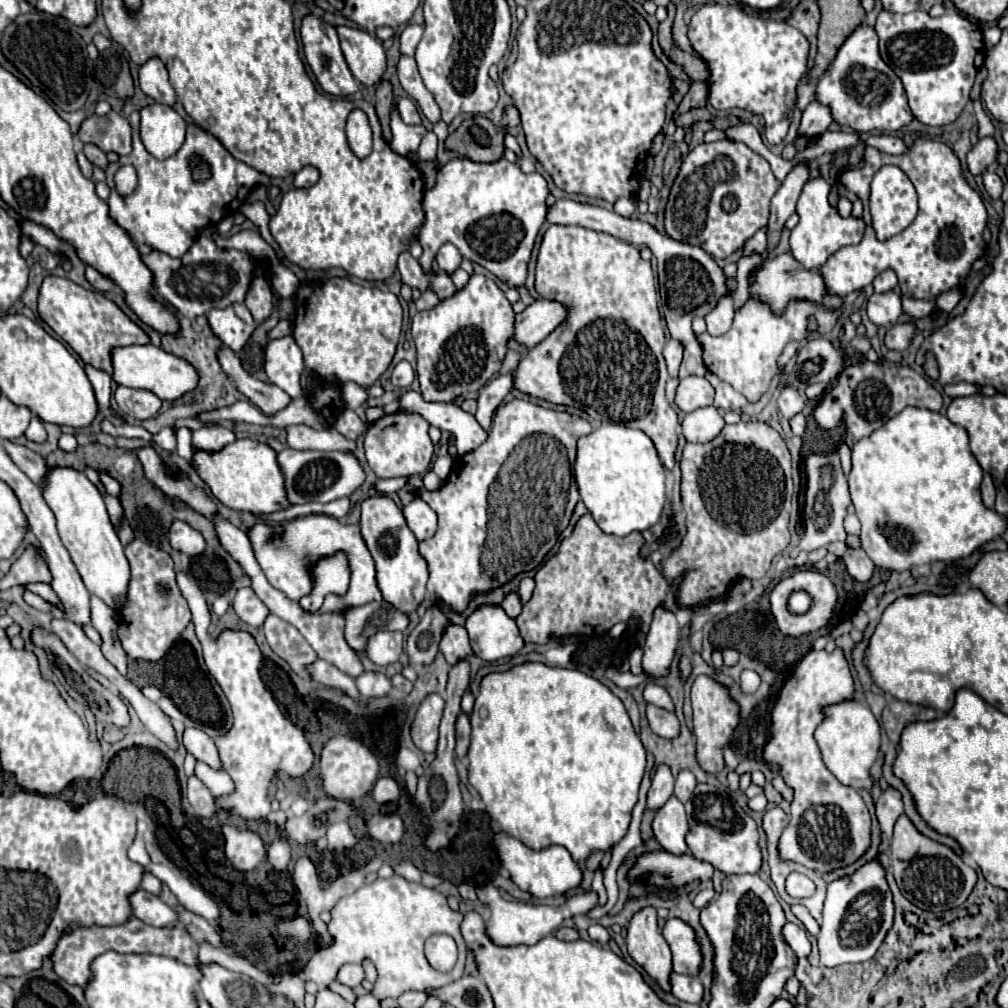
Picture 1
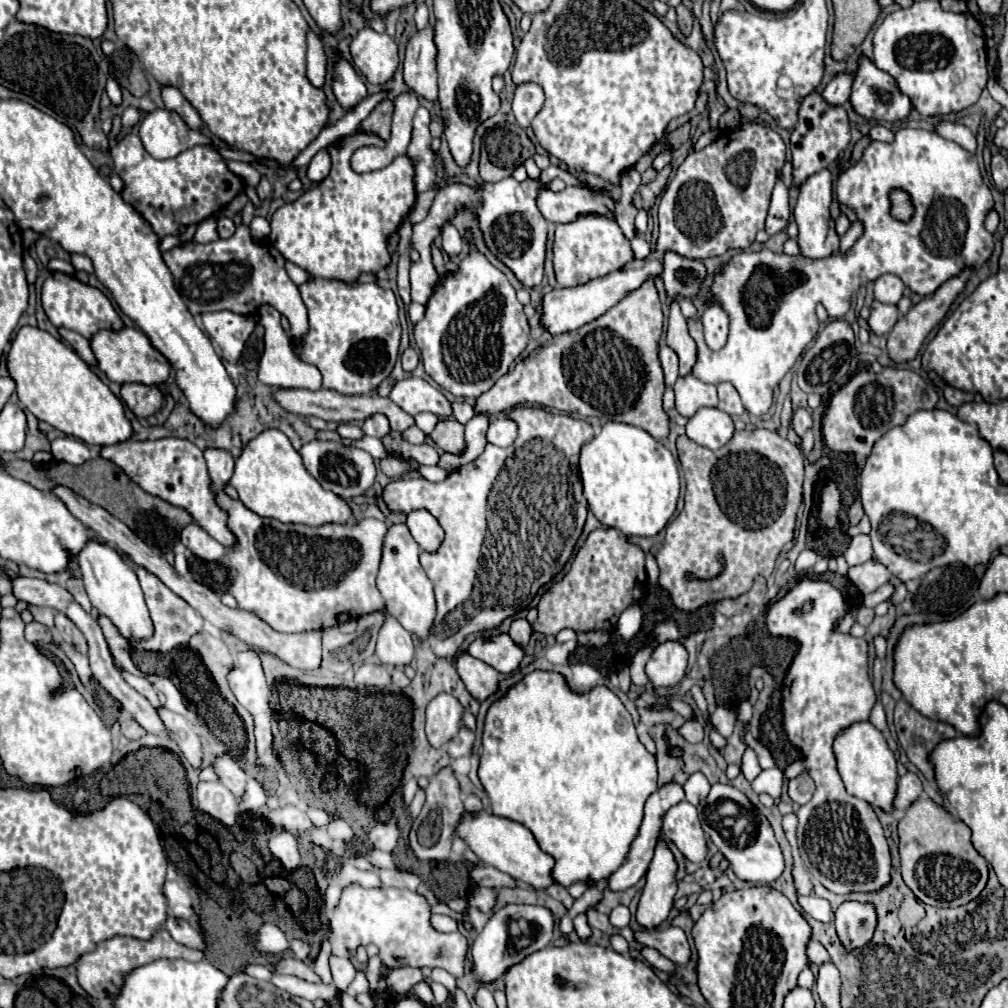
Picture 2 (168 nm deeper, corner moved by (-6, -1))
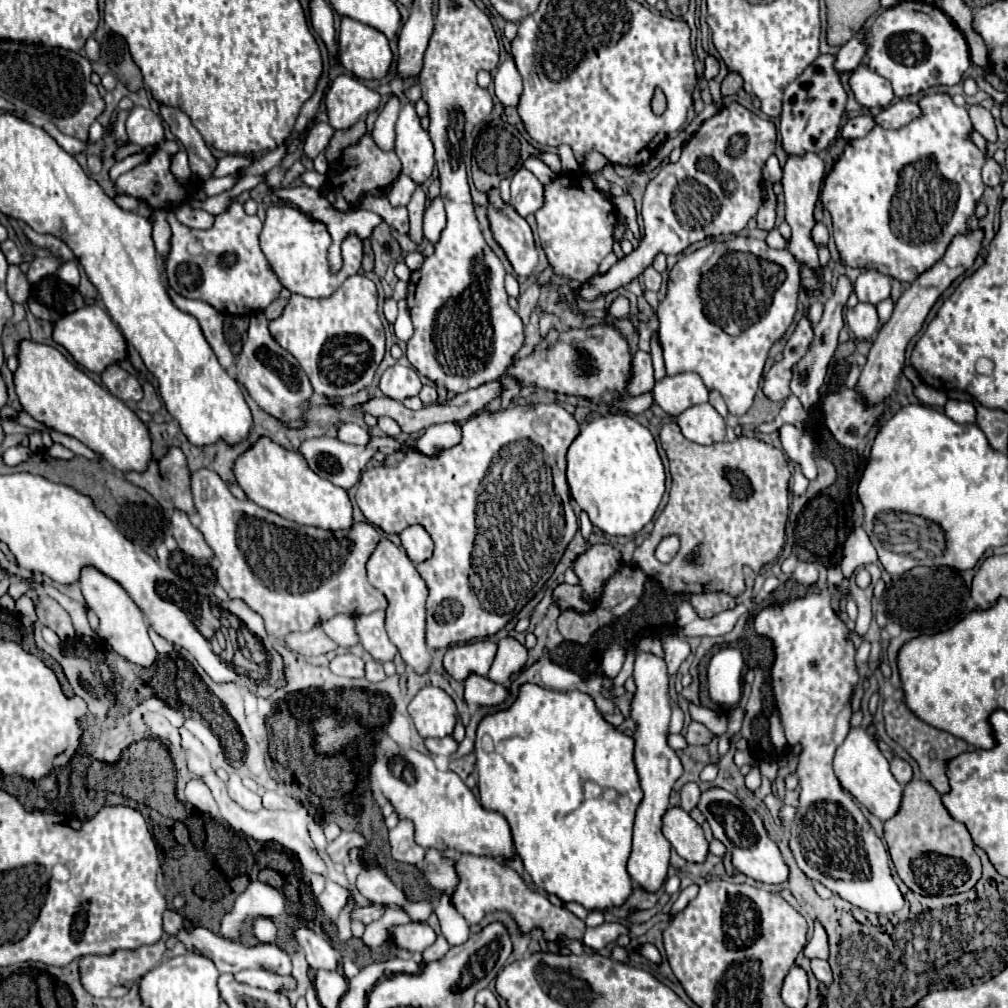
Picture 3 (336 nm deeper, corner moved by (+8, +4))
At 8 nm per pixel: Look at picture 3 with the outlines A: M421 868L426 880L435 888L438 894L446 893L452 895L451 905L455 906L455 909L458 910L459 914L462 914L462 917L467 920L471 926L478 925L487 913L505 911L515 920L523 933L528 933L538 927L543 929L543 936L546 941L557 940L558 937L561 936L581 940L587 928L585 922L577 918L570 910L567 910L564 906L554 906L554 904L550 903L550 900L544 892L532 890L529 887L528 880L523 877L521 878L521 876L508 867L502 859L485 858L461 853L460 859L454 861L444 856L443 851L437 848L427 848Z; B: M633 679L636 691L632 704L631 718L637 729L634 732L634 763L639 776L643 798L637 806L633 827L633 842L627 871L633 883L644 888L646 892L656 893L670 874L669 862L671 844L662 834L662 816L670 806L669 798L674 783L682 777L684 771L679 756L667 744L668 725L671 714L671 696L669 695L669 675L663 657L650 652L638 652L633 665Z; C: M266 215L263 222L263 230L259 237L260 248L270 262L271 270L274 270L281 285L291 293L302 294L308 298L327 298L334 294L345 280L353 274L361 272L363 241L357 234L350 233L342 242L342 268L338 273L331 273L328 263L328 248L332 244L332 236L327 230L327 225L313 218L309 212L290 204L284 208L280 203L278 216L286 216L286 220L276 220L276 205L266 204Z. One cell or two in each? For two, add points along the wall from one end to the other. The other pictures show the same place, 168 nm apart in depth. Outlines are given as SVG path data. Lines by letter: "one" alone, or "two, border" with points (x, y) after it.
A: two, border (456, 861), (455, 869), (458, 875), (458, 882), (452, 895)
B: one
C: one

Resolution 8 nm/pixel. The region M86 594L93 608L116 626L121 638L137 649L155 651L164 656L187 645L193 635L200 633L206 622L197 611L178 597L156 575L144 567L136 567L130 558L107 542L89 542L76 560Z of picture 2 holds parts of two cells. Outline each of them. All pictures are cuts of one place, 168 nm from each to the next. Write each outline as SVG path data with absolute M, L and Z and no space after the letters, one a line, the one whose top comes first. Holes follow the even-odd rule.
M101 541L87 543L78 554L76 562L91 605L116 626L121 638L135 645L136 642L147 641L154 636L155 628L138 582L136 566L130 558L110 543Z
M136 567L135 572L155 628L154 636L151 639L136 642L135 647L140 650L155 651L166 656L166 651L172 649L172 653L181 646L187 645L188 640L191 639L190 637L202 631L203 626L206 625L205 620L197 614L197 611L193 611L192 607L189 607L184 599L178 597L173 591L169 591L168 587L165 587L164 583L156 578L156 575L152 575L144 567Z

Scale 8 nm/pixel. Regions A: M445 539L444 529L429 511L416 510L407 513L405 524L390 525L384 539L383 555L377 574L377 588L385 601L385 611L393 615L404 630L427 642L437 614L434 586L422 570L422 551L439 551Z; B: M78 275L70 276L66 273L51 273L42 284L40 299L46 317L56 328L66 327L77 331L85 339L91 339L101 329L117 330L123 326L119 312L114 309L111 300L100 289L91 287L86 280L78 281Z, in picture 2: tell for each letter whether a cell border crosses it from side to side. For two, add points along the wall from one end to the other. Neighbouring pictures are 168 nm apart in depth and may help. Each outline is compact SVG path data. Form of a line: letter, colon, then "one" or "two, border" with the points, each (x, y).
A: two, border (405, 523), (413, 540), (422, 550)
B: one

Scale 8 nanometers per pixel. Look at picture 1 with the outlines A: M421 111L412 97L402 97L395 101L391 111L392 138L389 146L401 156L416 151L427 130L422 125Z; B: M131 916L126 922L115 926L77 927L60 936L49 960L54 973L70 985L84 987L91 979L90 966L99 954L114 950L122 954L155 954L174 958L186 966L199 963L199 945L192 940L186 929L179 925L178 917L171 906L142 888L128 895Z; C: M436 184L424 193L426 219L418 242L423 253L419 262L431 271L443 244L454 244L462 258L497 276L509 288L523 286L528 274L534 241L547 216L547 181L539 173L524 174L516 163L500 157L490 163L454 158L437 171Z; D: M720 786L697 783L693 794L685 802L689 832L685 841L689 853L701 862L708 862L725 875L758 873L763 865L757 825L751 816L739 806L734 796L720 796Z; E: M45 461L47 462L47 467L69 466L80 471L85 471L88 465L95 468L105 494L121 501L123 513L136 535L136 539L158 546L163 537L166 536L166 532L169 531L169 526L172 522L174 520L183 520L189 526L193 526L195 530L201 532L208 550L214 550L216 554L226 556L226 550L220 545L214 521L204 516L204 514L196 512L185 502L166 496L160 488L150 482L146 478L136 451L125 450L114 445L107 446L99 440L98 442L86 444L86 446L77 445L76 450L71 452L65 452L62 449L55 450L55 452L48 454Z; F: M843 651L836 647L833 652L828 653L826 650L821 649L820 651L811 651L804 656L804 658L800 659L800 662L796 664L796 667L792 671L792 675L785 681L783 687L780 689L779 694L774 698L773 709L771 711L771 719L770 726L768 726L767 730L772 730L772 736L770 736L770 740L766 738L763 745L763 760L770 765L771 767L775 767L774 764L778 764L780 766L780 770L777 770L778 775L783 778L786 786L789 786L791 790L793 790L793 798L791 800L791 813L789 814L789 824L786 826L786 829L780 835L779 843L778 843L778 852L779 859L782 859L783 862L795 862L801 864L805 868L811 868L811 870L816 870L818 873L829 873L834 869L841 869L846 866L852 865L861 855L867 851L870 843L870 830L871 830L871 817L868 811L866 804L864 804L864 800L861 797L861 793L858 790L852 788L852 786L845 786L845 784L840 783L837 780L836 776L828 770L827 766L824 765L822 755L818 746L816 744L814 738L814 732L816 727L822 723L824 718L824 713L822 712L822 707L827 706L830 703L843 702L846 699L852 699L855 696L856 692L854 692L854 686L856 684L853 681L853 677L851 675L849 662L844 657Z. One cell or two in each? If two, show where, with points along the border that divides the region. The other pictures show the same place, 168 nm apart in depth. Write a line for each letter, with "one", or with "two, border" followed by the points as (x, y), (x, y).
A: two, border (395, 107), (398, 116), (405, 123), (421, 124)
B: two, border (131, 915), (133, 914), (151, 925), (178, 925)
C: one
D: one
E: two, border (96, 470), (103, 469), (107, 471), (119, 483), (121, 486), (121, 500)
F: one

